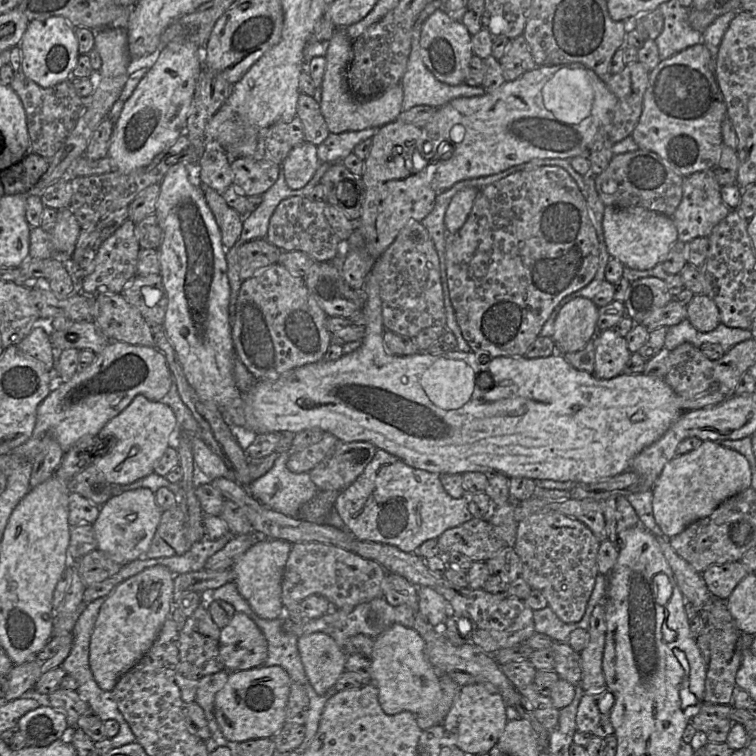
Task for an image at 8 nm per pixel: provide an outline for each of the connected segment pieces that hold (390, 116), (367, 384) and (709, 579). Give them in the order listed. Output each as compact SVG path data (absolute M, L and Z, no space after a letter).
M337 28L330 40L325 59L326 67L322 82L320 108L330 133L360 131L367 128L380 128L397 120L402 111L403 89L396 84L378 97L360 100L353 96L347 82L347 69L352 59L352 42L345 28Z
M371 275L366 279L368 300L363 304L366 325L362 345L355 351L344 354L336 361L319 361L292 369L276 380L255 381L254 386L243 397L243 426L255 434L298 432L319 428L331 433L340 441L367 441L377 449L383 449L400 458L407 465L436 474L464 474L466 472L483 472L485 474L502 474L508 478L548 479L560 482L592 484L614 477L630 469L632 460L646 447L661 438L670 426L683 413L681 401L663 378L649 376L645 373L625 374L622 372L614 378L599 379L592 373L574 368L565 357L556 352L548 357L527 358L524 356L500 356L481 363L475 352L459 350L447 351L441 355L419 352L410 356L394 356L386 352L383 342L385 328L382 318L382 301L377 281Z
M734 561L714 564L701 574L712 596L726 601L738 583L749 573L741 561Z

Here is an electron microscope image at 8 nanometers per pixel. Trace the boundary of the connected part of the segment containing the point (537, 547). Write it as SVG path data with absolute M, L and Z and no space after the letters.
M560 512L532 514L518 523L513 549L522 563L521 577L532 589L539 590L546 597L548 606L565 623L579 622L586 611L599 574L597 553L600 542L581 521Z

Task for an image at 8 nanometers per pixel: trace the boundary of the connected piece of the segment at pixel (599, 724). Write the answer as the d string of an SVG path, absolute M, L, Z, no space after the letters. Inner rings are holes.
M607 688L585 692L582 696L577 714L576 726L581 732L591 733L594 736L605 738L614 734L614 728L610 722L609 714L611 709L601 711L601 705L605 704L608 692Z

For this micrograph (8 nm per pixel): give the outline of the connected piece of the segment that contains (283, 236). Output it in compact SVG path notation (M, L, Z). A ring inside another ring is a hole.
M294 196L282 200L274 211L266 239L282 251L300 251L317 262L332 261L338 255L341 241L329 225L324 210L326 201L312 201L307 197Z

